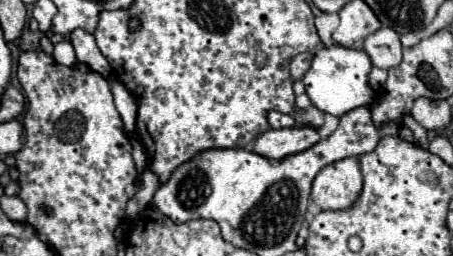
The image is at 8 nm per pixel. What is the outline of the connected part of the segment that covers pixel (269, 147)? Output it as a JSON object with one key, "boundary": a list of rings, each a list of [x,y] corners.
{"boundary":[[[313,127],[291,129],[267,129],[257,137],[253,151],[271,161],[281,161],[289,155],[301,153],[319,141],[319,133]]]}

